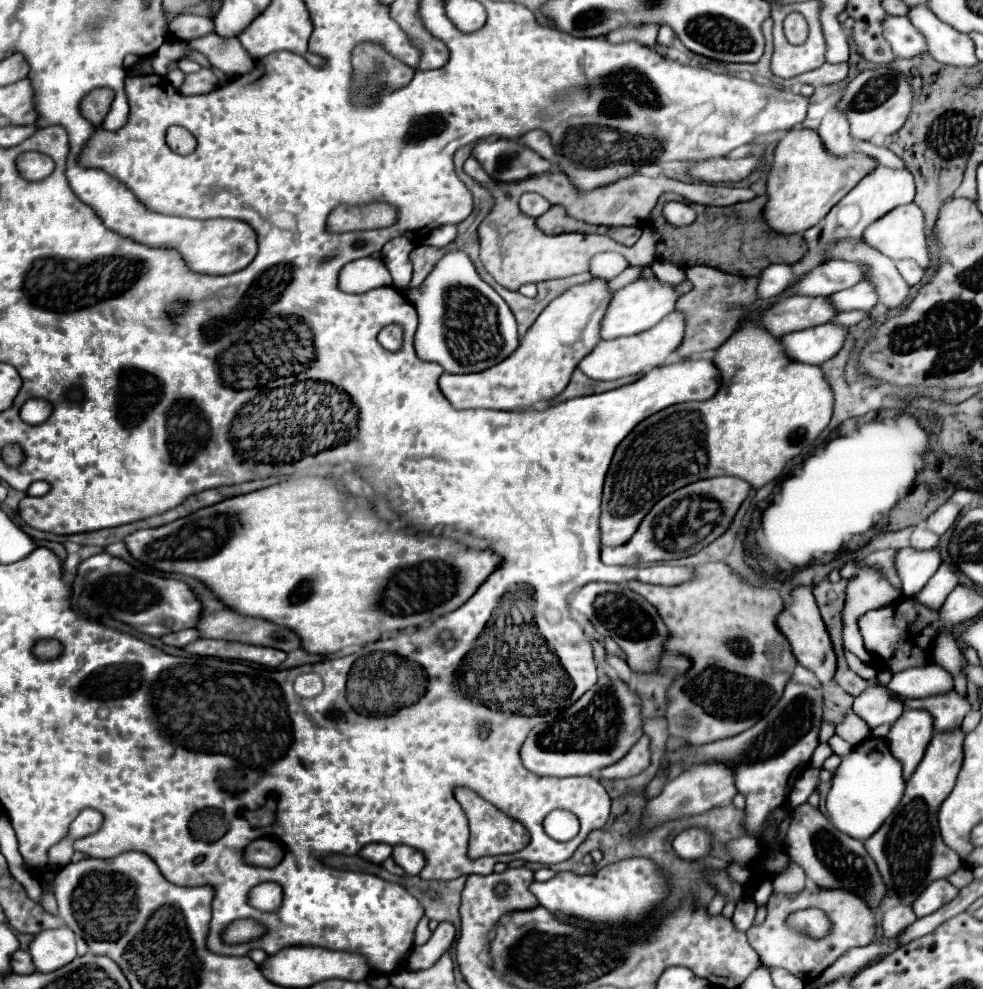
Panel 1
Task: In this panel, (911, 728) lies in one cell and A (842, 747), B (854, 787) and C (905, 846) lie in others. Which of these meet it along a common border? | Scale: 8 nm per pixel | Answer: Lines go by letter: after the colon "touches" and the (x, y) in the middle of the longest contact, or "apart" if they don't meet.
A: apart
B: touches (895, 757)
C: touches (922, 756)

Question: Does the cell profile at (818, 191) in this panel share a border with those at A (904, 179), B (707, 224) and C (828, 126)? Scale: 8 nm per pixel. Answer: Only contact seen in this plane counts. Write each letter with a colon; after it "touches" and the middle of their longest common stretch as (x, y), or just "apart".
A: touches (847, 193)
B: touches (768, 224)
C: touches (827, 151)

